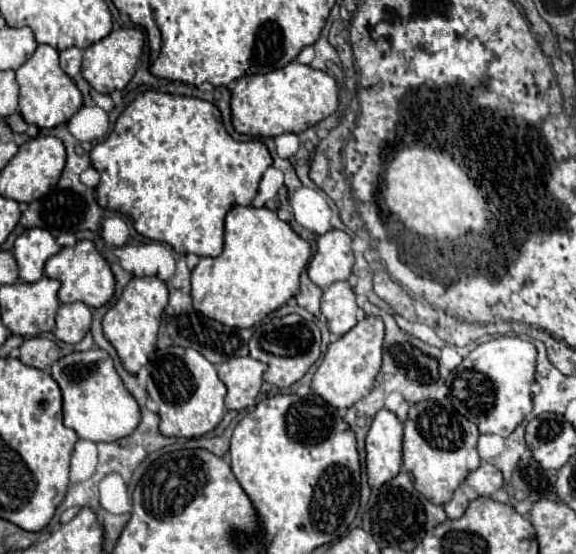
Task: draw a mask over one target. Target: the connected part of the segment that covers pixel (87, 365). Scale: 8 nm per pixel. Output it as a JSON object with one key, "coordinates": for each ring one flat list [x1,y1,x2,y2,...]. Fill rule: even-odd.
{"coordinates":[[91,348,85,352,67,354,51,366,51,376,63,392,65,426,75,430,79,438,91,442,115,442,119,438,125,438,127,434,133,434,135,428,139,426,141,422,139,404,125,388,121,376,115,370,113,358,105,350]]}

